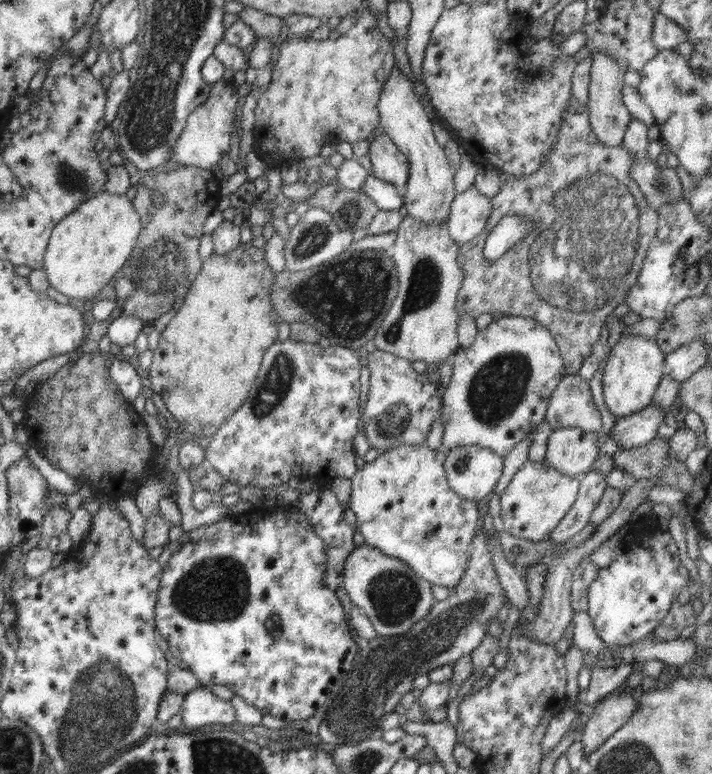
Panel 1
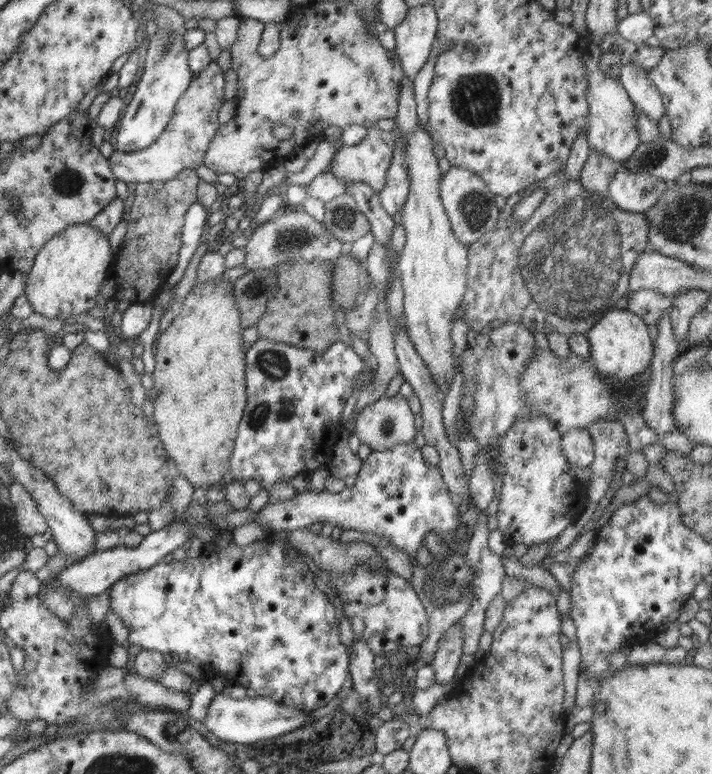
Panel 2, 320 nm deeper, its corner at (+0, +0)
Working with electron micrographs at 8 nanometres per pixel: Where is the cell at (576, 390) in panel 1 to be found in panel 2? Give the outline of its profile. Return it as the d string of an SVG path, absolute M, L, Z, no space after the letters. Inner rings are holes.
M599 418L586 429L592 437L595 450L594 460L589 466L592 474L586 485L586 493L591 503L598 504L610 486L616 462L630 450L625 428L618 420Z

